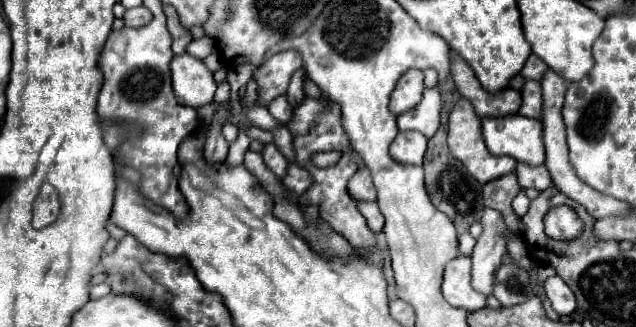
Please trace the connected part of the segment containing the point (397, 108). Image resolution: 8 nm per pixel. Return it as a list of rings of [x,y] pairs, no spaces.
[[[416,69],[406,71],[398,79],[398,83],[390,95],[390,111],[394,115],[400,115],[400,113],[412,109],[416,103],[420,103],[422,91],[424,91],[422,79],[424,79],[422,71],[416,71]]]

